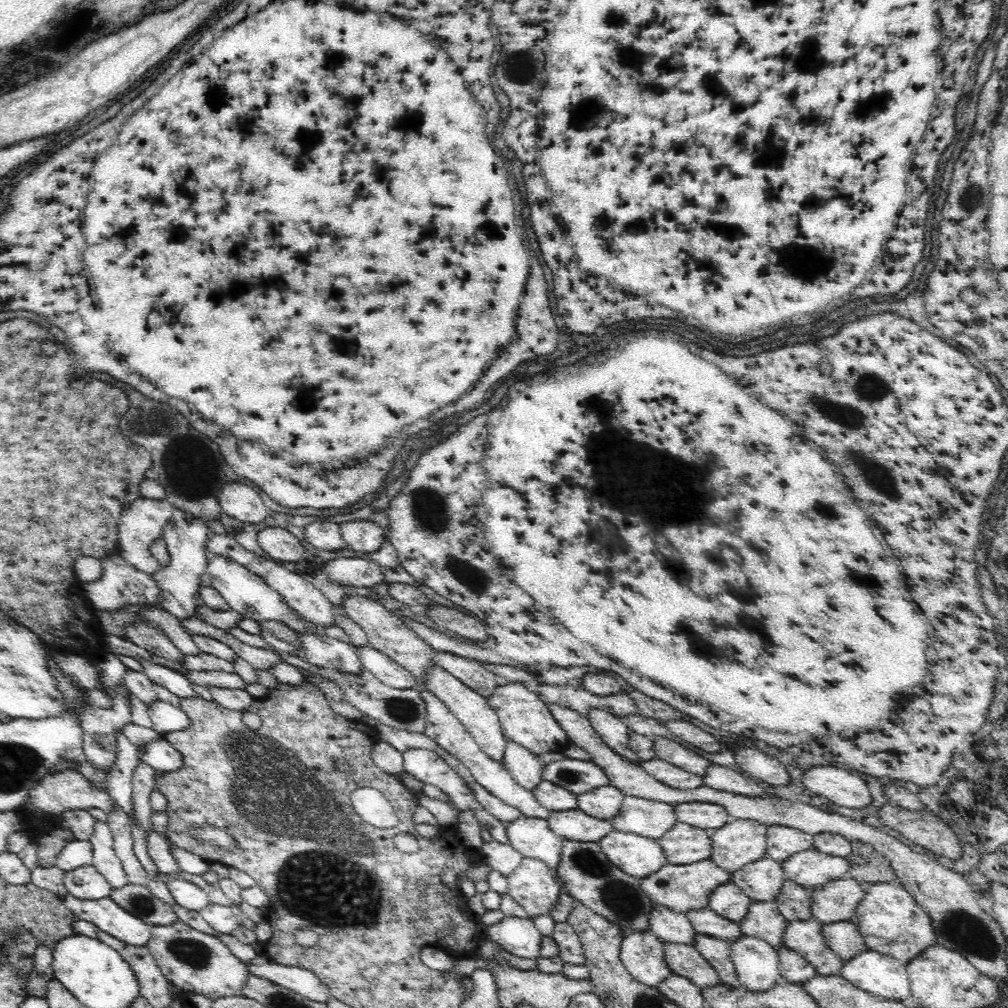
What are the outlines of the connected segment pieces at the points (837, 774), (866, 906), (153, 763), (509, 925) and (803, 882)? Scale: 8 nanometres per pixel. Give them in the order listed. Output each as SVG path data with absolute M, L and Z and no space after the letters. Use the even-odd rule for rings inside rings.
M811 766L802 782L810 792L845 809L861 809L873 801L866 781L835 766Z
M898 882L872 884L866 896L864 896L864 900L862 900L853 921L857 925L868 950L892 956L905 965L914 958L918 958L924 950L928 950L928 948L936 944L934 942L936 938L932 919L924 912L924 909L916 902L916 899Z
M166 739L150 740L138 750L138 762L150 766L154 772L172 772L182 768L183 758Z
M505 916L498 924L487 927L486 934L486 938L511 955L535 961L542 958L544 936L531 918Z
M814 848L800 851L783 862L783 875L805 889L815 889L849 876L847 858L832 856Z

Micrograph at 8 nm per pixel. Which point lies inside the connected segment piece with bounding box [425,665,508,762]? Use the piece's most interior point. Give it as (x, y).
(472, 710)

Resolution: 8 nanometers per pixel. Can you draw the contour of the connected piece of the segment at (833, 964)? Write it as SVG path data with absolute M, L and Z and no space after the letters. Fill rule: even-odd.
M816 919L790 921L784 933L784 947L810 962L817 975L824 978L842 977L842 968L846 962L826 946L821 933L822 925Z

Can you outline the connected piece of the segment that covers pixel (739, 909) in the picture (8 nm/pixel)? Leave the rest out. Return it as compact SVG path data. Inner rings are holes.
M732 882L715 888L709 898L709 907L724 918L739 923L746 918L753 902Z

